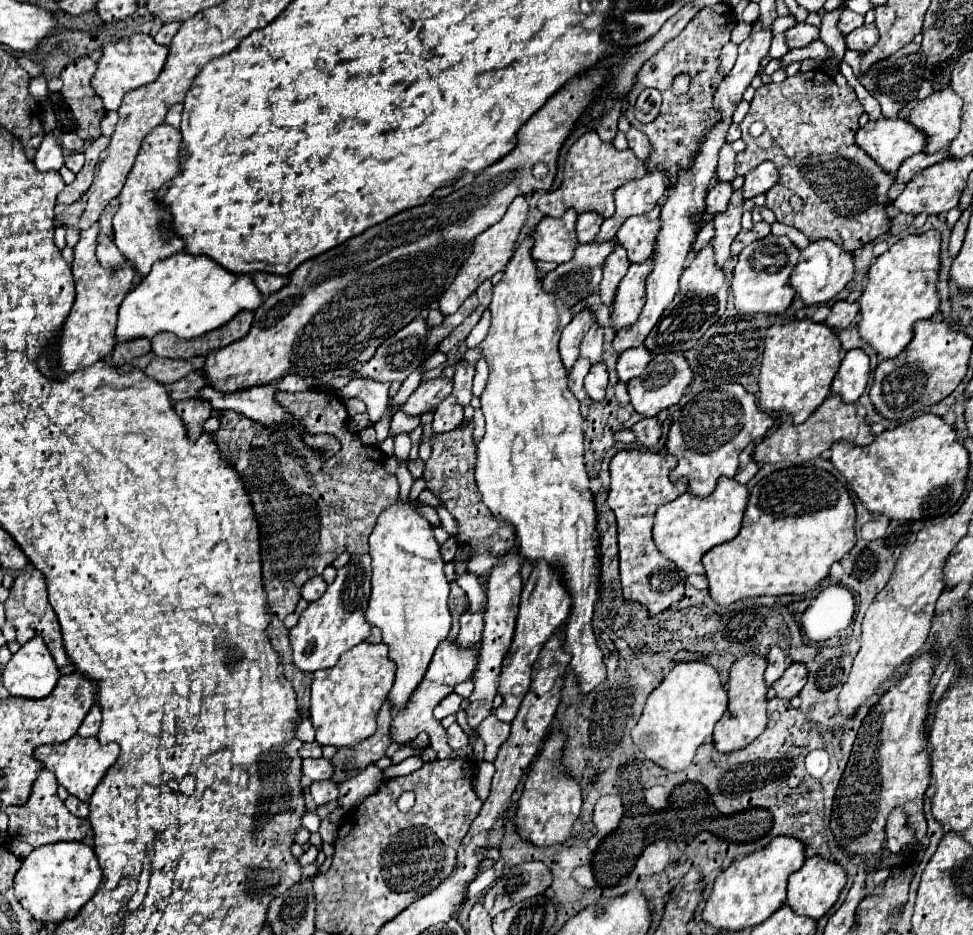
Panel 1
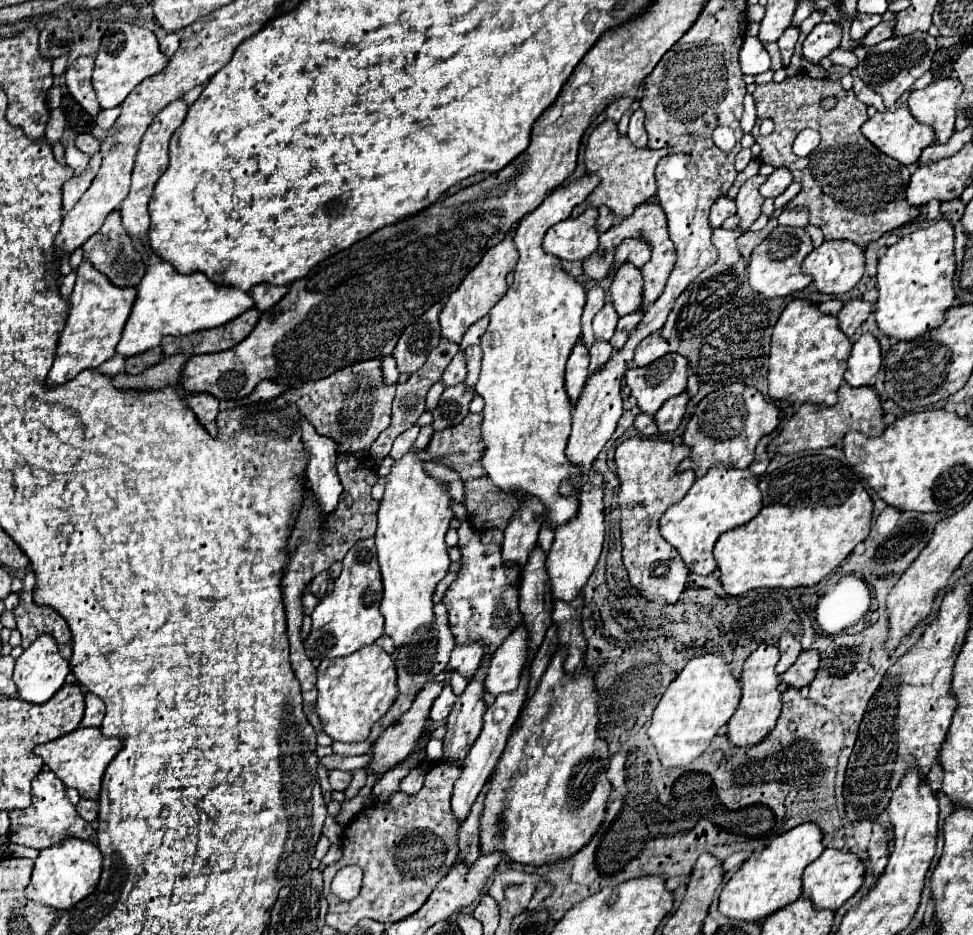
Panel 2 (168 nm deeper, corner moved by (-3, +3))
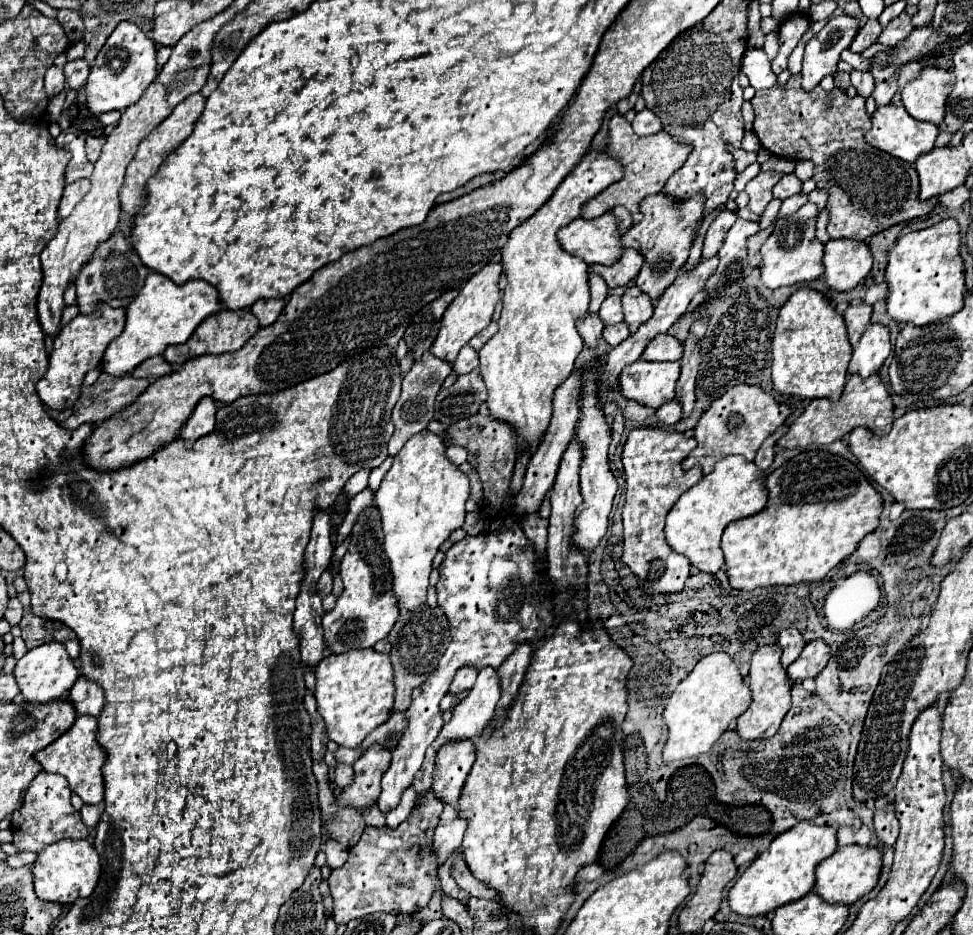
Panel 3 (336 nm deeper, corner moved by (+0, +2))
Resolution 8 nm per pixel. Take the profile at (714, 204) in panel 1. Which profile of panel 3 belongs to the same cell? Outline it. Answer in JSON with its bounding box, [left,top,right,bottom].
[703,210,737,260]

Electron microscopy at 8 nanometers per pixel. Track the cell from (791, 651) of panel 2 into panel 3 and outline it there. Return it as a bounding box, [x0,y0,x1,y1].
[779,628,805,668]

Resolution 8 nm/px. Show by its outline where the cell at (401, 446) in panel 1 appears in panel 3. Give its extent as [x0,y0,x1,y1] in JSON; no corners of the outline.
[375,430,469,612]

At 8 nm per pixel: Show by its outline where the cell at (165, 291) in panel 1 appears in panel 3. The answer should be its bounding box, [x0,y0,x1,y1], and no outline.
[101,272,219,378]

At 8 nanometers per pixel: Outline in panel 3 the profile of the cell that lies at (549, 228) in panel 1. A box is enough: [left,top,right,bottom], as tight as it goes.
[557,212,623,266]

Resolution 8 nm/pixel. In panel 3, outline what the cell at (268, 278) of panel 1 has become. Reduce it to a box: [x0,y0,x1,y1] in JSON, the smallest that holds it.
[251,300,285,328]

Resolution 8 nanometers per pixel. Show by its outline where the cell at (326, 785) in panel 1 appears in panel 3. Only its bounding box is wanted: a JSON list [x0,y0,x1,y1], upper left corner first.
[335,764,353,788]

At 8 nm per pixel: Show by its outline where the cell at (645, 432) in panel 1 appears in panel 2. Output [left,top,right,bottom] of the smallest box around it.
[654,393,688,433]

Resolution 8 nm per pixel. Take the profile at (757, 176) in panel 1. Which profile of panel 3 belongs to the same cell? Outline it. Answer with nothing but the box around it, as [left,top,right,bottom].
[773,174,803,200]

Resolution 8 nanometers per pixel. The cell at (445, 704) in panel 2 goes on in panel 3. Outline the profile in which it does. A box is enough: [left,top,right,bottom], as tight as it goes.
[377,524,555,814]

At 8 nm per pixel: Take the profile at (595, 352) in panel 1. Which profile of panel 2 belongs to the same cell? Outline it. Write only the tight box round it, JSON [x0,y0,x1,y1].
[592,303,618,341]

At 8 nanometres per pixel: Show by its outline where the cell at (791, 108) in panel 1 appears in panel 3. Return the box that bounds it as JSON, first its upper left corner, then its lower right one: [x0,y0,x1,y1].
[751,74,939,240]

